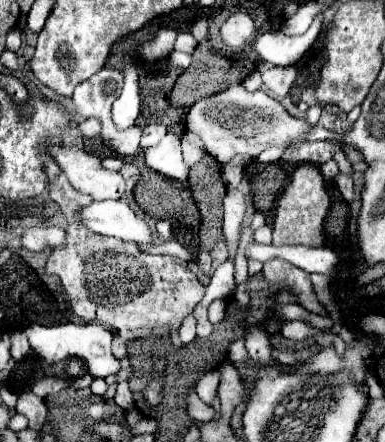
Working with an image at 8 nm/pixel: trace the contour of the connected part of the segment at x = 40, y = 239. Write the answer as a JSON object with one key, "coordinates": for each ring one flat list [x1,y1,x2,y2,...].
{"coordinates":[[35,226,23,232,21,236,21,246,33,252,39,252,43,248,57,248,61,246,65,240,65,232,63,228,57,226]]}

